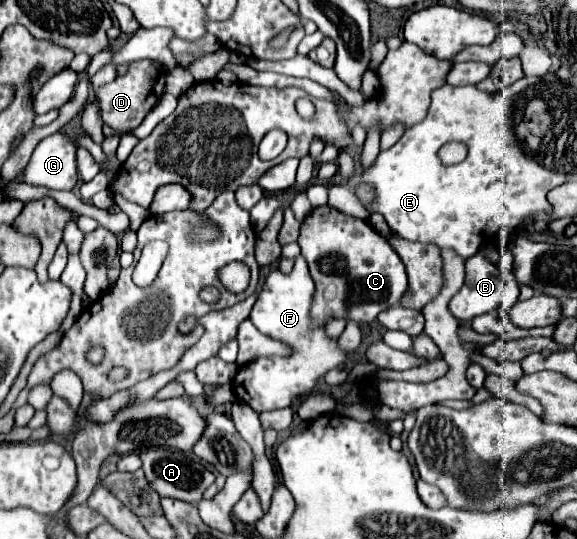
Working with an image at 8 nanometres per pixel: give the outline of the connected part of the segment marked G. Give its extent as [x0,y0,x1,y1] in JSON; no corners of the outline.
[21,132,77,190]

